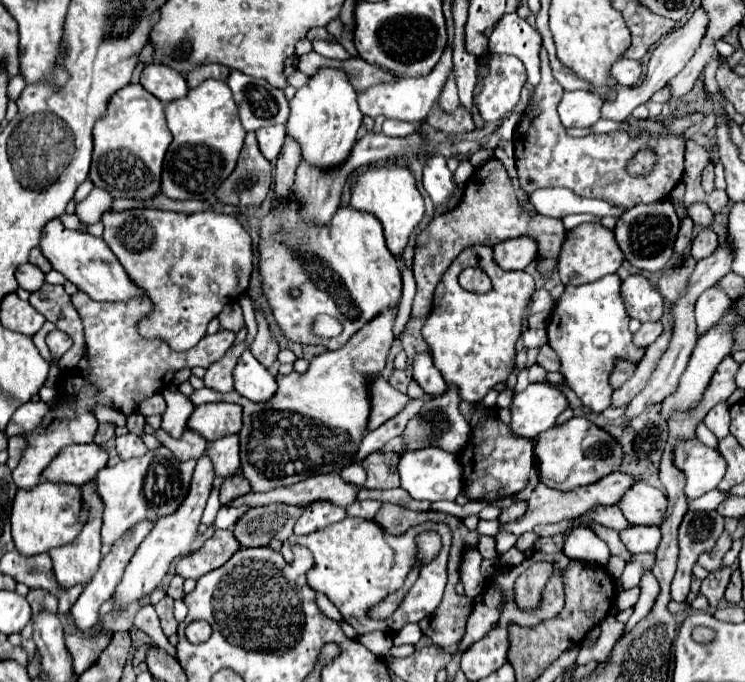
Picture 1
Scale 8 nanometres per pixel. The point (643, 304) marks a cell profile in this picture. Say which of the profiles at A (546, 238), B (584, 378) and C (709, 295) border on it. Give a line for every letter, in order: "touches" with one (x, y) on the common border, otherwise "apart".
A: apart
B: touches (623, 301)
C: apart

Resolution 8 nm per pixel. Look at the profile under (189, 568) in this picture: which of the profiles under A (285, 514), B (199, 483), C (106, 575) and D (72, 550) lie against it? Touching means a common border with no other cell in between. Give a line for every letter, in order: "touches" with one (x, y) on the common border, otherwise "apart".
A: touches (236, 539)
B: touches (192, 552)
C: apart
D: apart

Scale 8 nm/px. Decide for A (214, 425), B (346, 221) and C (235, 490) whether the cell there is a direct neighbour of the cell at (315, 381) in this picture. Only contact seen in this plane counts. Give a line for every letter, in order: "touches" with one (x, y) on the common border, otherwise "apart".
A: touches (227, 401)
B: touches (361, 328)
C: touches (248, 480)

